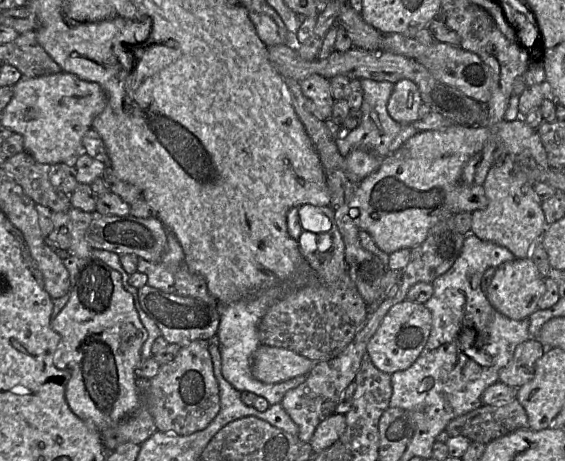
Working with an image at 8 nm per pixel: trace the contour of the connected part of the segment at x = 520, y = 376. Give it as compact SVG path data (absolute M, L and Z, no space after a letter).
M529 338L517 345L512 360L499 371L499 381L516 388L530 381L535 374L536 362L545 350L536 338Z

